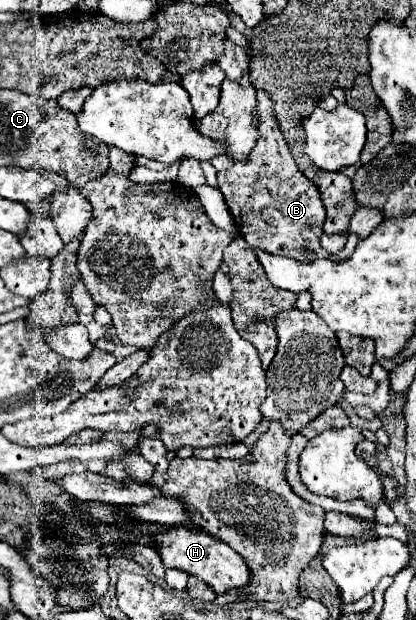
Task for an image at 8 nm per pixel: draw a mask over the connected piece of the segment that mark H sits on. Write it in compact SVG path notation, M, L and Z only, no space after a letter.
M176 525L166 533L158 533L156 543L164 567L180 569L188 575L198 577L200 581L206 581L206 585L210 585L216 595L224 595L232 589L244 589L252 579L246 561L230 545L208 535L206 531L190 531L186 525Z

